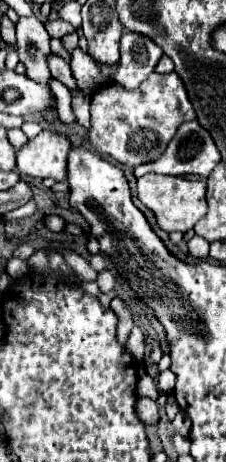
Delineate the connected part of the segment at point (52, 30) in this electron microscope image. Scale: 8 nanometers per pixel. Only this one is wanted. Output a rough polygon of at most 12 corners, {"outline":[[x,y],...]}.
{"outline":[[65,20],[47,22],[45,28],[51,38],[63,38],[75,32]]}

